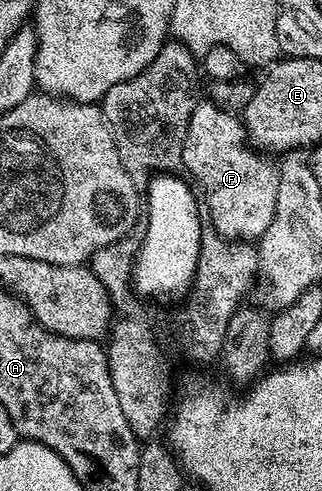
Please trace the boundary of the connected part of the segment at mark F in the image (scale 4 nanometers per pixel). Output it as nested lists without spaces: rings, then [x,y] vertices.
[[[209,102],[195,104],[180,162],[190,171],[200,192],[202,187],[201,195],[208,206],[208,214],[212,214],[210,224],[225,240],[257,242],[268,226],[272,226],[279,165],[270,160],[273,159],[269,155],[251,145],[245,123],[235,113],[220,110],[220,106]]]

